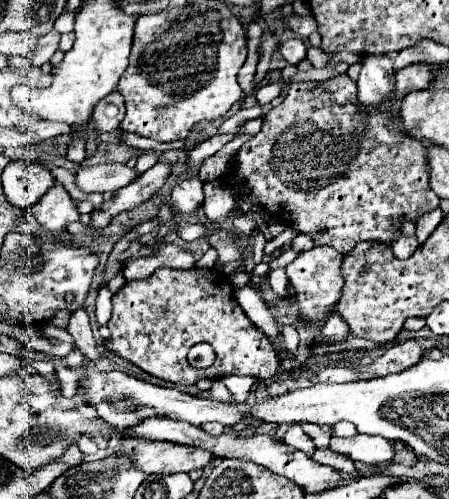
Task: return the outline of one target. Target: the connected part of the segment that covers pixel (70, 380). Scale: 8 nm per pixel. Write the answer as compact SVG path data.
M44 353L43 356L50 360L54 365L58 380L62 384L62 395L67 398L72 398L76 394L77 382L80 378L79 375L70 369L67 369L63 359Z

